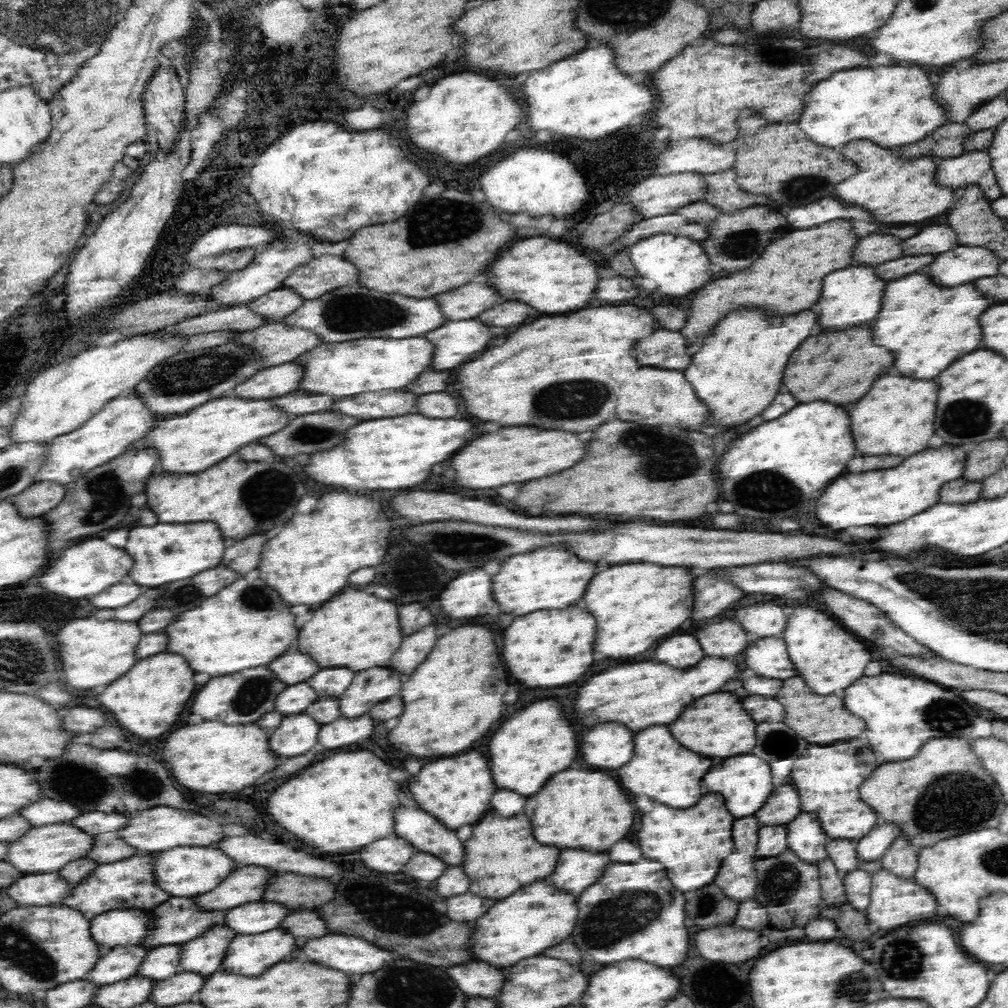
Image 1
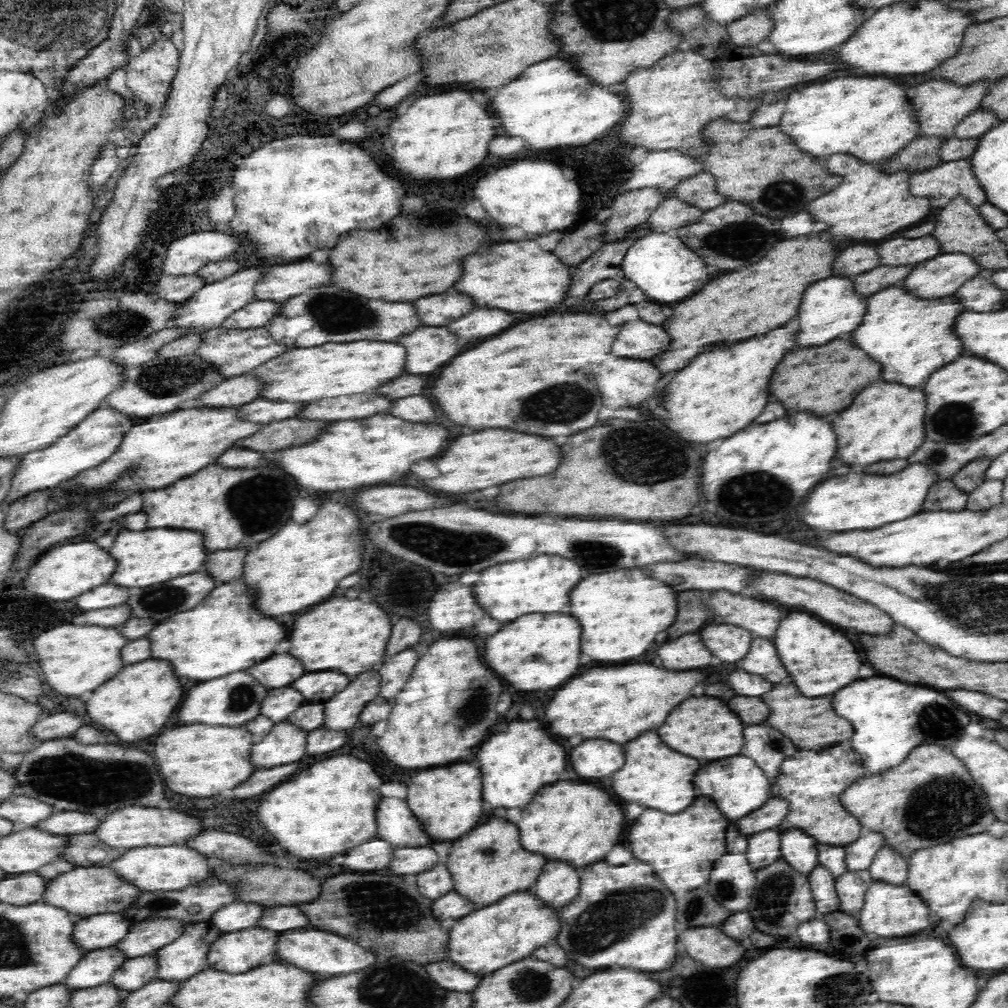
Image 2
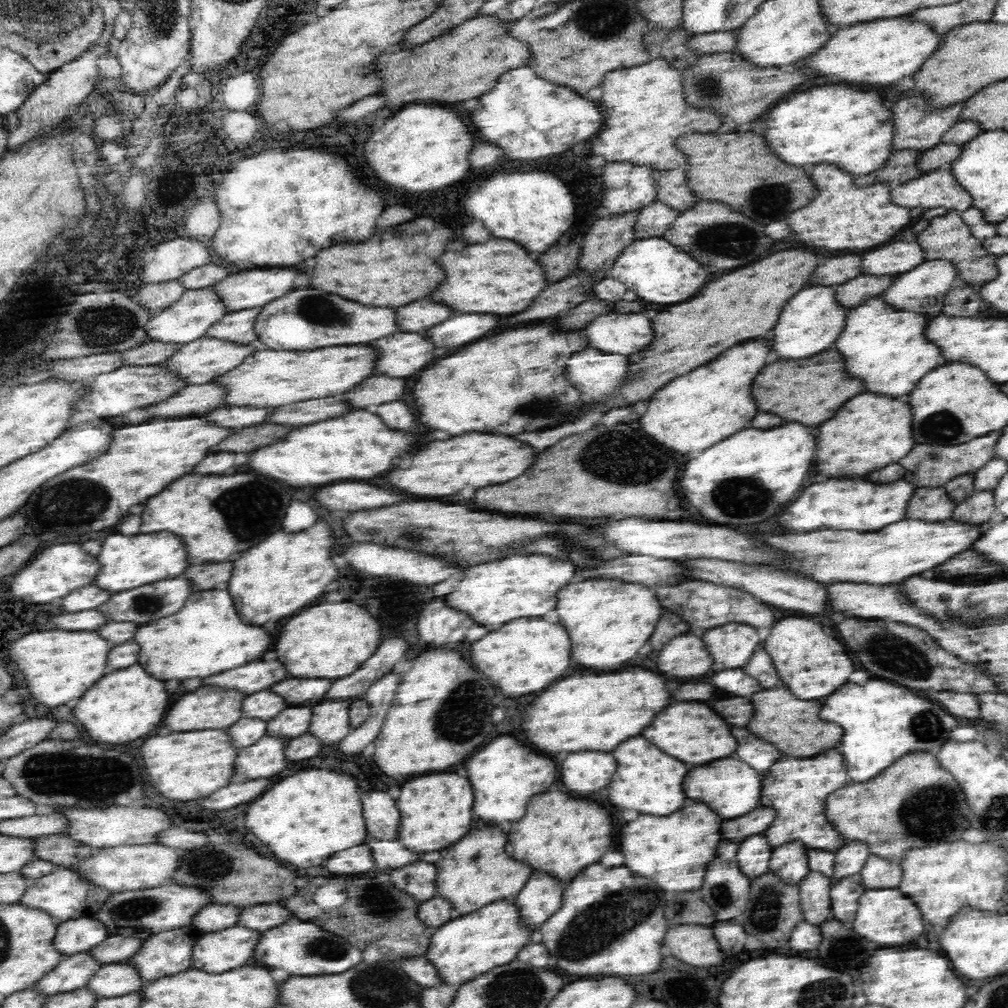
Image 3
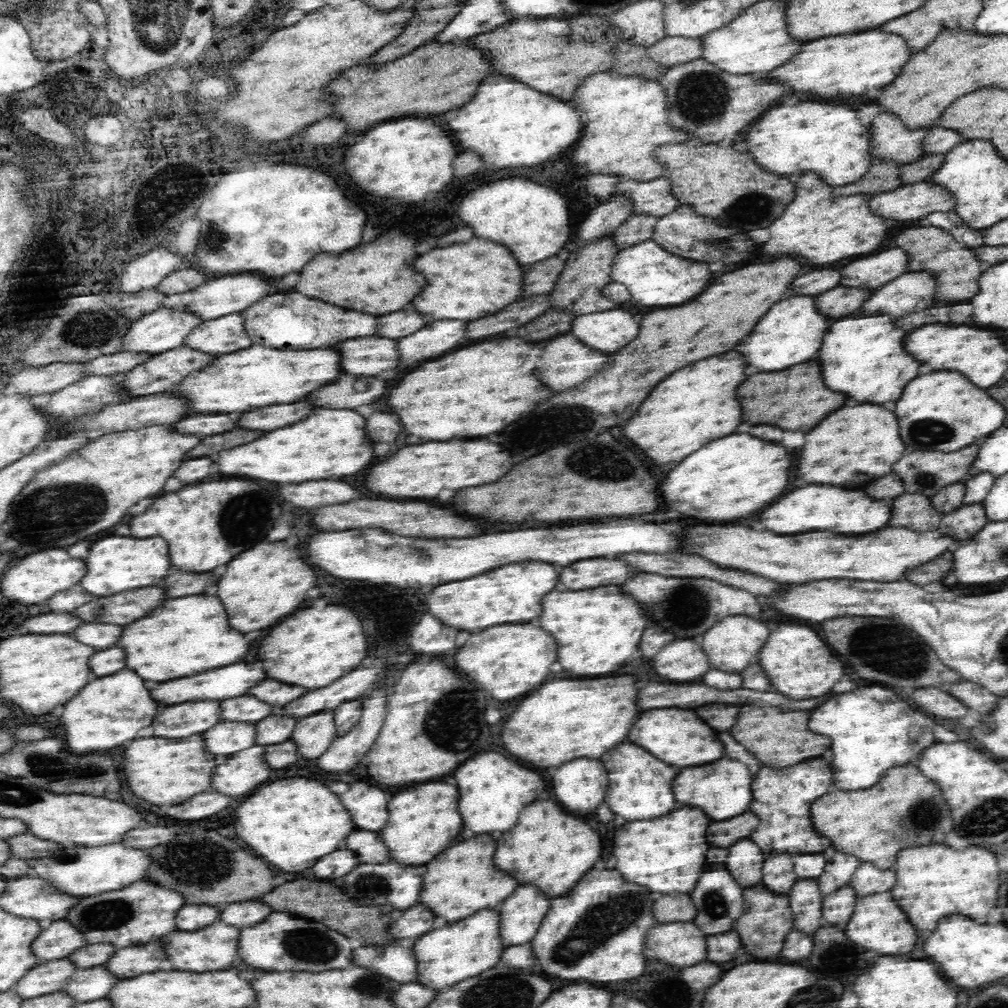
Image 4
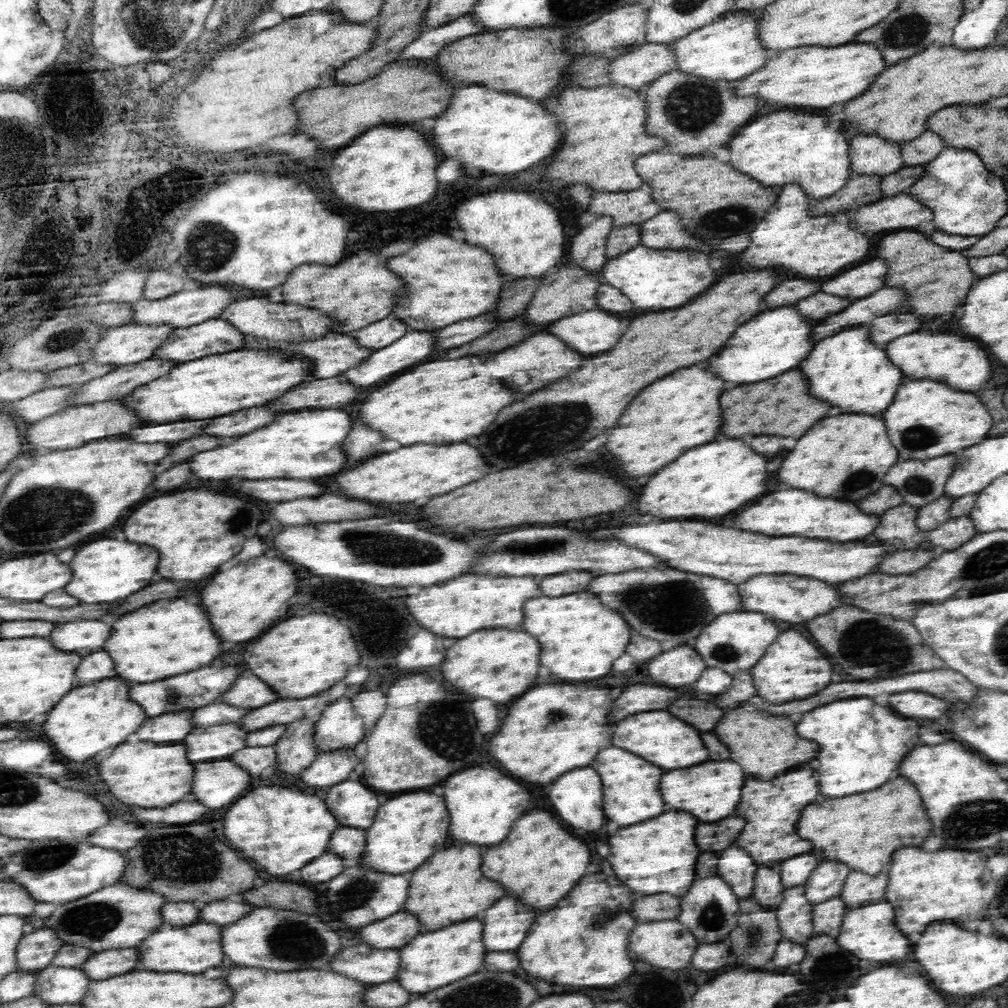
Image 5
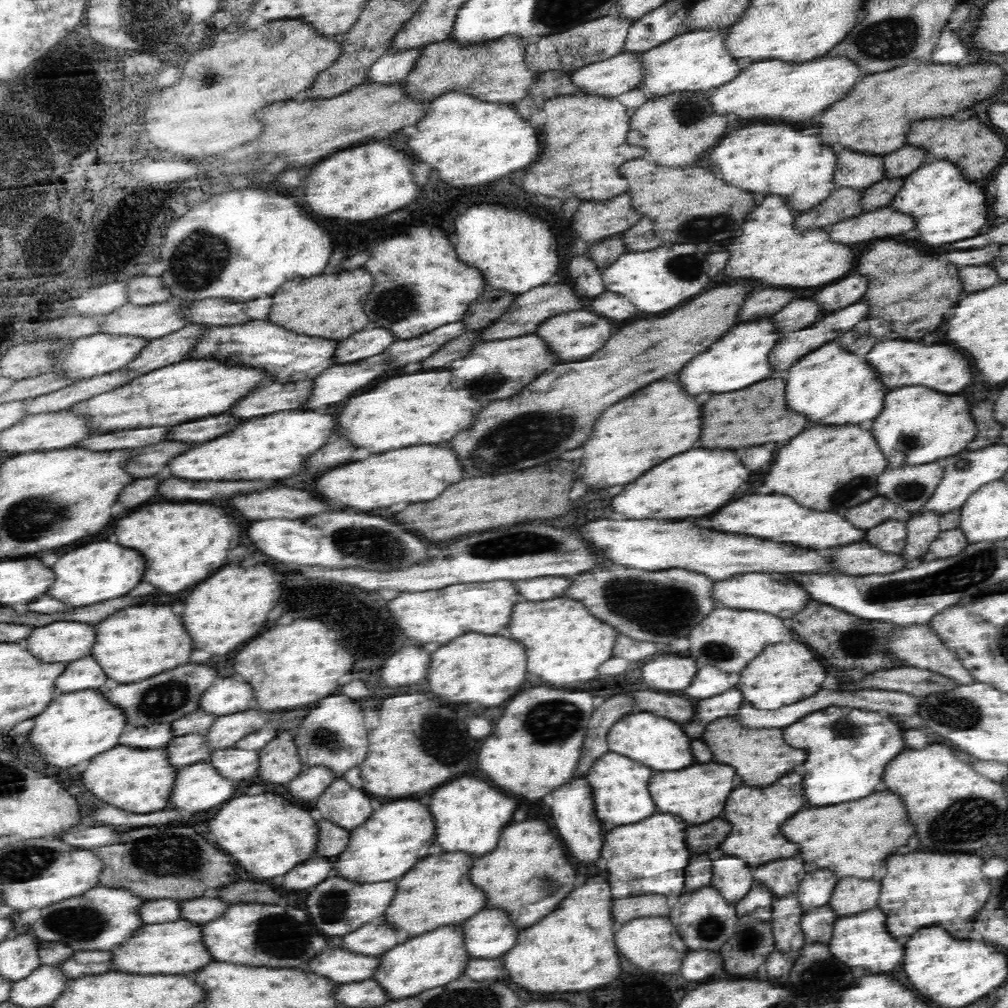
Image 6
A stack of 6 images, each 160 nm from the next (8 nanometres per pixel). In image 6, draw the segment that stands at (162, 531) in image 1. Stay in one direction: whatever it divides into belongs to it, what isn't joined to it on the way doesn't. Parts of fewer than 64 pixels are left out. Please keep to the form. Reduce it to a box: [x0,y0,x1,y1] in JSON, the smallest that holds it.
[48,542,146,608]

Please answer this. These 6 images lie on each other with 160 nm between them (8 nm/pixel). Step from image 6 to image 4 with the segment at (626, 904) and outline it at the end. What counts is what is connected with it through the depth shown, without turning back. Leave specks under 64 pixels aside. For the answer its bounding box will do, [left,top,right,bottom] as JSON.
[654,894,695,922]

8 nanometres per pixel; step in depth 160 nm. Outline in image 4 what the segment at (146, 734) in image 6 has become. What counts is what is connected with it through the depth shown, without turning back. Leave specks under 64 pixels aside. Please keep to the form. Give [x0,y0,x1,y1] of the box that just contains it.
[152,700,220,738]

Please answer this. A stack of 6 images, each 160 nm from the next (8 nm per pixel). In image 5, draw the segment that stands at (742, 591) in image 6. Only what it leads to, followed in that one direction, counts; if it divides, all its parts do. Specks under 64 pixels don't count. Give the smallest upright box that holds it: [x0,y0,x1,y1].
[738,576,842,624]

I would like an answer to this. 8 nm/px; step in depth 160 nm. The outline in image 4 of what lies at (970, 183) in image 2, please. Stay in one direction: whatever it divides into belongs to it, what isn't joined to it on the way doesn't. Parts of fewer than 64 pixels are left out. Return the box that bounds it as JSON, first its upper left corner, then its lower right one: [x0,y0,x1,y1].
[868,180,954,221]

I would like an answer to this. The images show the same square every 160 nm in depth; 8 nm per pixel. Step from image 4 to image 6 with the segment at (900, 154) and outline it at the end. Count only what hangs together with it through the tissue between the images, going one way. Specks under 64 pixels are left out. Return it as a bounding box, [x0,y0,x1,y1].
[835,150,884,190]

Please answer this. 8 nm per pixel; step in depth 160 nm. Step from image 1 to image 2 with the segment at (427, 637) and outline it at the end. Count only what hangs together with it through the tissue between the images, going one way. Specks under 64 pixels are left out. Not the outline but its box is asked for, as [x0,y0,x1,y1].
[380,648,418,702]

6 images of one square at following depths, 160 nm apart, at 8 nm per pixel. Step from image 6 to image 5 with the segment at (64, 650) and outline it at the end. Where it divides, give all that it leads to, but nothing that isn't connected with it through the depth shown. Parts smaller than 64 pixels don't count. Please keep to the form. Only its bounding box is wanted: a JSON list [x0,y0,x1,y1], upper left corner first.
[50,620,110,654]

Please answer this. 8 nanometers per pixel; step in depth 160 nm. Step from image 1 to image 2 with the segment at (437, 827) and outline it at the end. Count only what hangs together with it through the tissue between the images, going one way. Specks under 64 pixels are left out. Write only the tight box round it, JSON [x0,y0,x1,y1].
[378,798,432,846]

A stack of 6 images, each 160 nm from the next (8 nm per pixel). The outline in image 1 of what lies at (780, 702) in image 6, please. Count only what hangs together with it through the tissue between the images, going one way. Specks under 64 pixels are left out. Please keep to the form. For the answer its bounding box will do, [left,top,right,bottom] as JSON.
[784,606,872,698]

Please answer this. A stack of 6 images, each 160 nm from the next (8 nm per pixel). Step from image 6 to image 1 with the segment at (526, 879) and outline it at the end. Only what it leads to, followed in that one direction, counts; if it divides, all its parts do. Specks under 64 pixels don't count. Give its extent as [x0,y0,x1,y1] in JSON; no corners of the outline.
[526,768,636,852]

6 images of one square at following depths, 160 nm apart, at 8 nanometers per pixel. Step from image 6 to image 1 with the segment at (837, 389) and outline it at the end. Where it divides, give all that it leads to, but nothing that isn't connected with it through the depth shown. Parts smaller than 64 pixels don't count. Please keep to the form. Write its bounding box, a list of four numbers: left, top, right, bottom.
[874,271,992,380]

